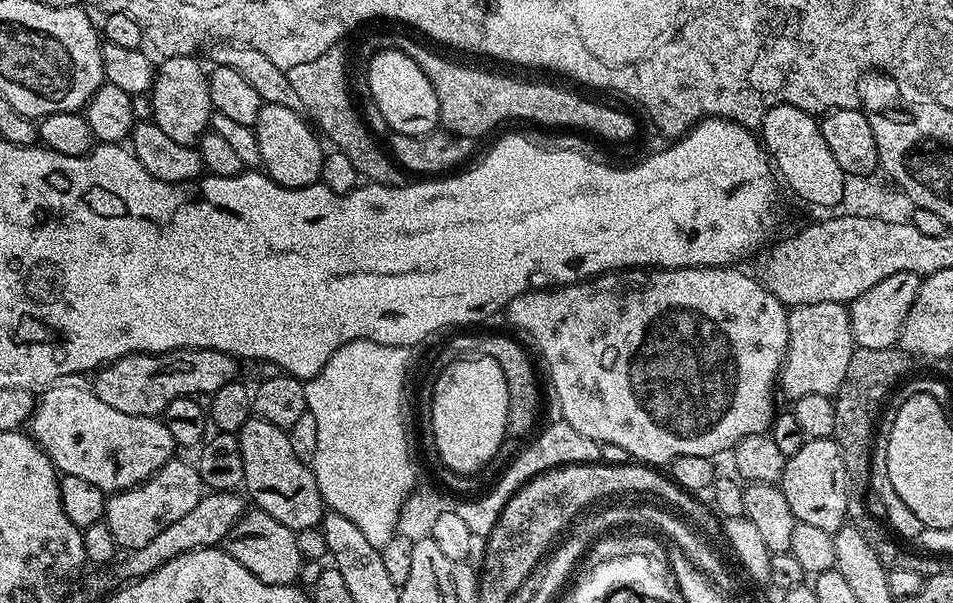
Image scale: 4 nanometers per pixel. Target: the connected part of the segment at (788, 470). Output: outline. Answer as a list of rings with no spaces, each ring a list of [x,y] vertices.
[[[805,439],[802,450],[785,459],[778,487],[782,494],[786,494],[786,502],[790,502],[790,510],[797,522],[819,526],[833,534],[845,527],[848,520],[848,475],[835,439]]]

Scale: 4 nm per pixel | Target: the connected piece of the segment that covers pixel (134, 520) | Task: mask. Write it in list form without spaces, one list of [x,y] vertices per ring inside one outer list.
[[[173,458],[162,466],[151,478],[144,480],[138,486],[127,488],[121,492],[113,492],[104,502],[104,519],[106,526],[110,526],[110,534],[114,534],[114,542],[117,549],[131,550],[146,546],[146,542],[151,542],[166,530],[173,522],[178,522],[178,518],[183,518],[185,514],[190,514],[194,506],[206,495],[206,489],[200,472],[195,463],[179,458]]]

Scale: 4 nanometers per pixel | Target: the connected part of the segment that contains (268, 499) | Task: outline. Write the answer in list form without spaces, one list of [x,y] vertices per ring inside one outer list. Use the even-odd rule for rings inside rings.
[[[259,418],[248,420],[241,426],[239,433],[240,449],[242,450],[242,466],[244,467],[243,487],[248,488],[247,495],[256,499],[255,507],[261,512],[270,514],[282,526],[286,526],[291,532],[298,533],[307,528],[320,528],[321,521],[326,513],[324,499],[320,496],[320,487],[316,476],[312,473],[311,467],[301,462],[295,456],[294,449],[290,446],[290,438],[287,431],[270,422]]]

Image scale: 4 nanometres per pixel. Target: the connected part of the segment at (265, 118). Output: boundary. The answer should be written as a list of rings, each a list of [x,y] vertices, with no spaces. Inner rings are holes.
[[[265,104],[260,109],[254,127],[258,138],[260,163],[263,171],[274,182],[287,188],[305,188],[319,181],[325,149],[320,148],[321,137],[300,112],[286,110],[286,106]]]

